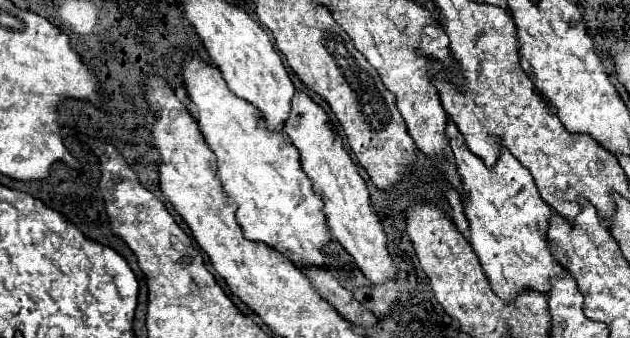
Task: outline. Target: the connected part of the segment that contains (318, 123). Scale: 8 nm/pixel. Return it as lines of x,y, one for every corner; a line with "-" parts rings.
297,91
291,103
291,117
285,123
283,131
291,137
291,143
301,153
303,171
315,183
317,191
323,193
325,217
333,239
343,245
343,249
355,259
361,273
373,285
397,279
399,267
387,251
387,235
377,213
371,207
367,185
359,175
355,163
351,161
349,153
343,149
343,143
335,143
335,133
331,129
327,113
307,95

